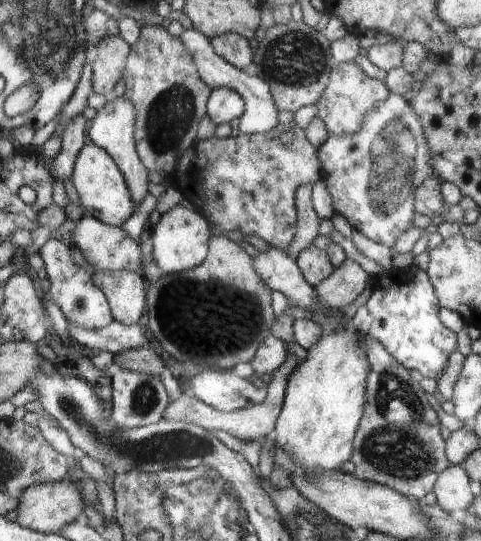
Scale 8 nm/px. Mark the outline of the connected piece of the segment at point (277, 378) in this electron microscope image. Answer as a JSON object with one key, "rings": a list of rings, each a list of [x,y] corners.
{"rings":[[[287,351],[284,363],[273,372],[270,377],[266,378],[268,380],[266,400],[260,405],[249,406],[236,412],[221,412],[202,403],[189,393],[189,391],[186,391],[180,393],[177,399],[170,404],[165,415],[165,420],[194,424],[203,430],[213,433],[216,431],[224,431],[241,441],[262,441],[263,438],[274,431],[276,420],[278,419],[284,403],[288,380],[294,373],[294,370],[298,367],[299,362],[300,361],[295,355]]]}

